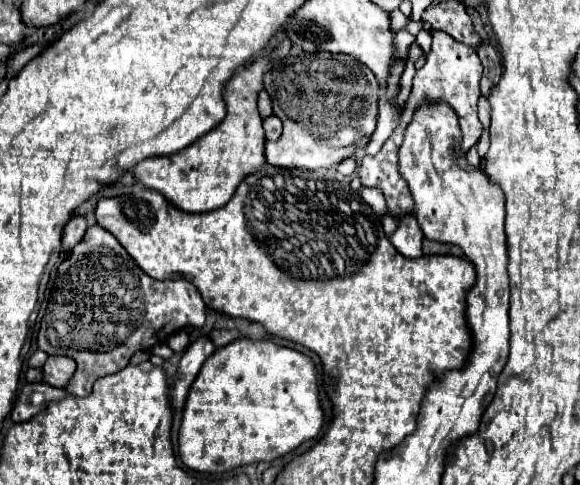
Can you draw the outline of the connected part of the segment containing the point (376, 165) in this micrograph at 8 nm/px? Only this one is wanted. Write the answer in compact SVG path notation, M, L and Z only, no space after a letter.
M395 130L395 134L385 142L381 152L375 156L365 154L359 166L359 176L361 176L363 186L379 188L385 194L387 208L393 216L403 216L403 214L413 212L411 194L403 178L399 178L399 170L395 166L397 148L401 146L401 142L403 142L403 134Z

